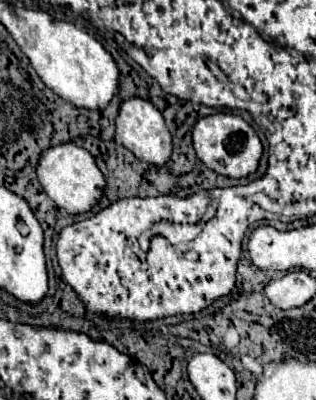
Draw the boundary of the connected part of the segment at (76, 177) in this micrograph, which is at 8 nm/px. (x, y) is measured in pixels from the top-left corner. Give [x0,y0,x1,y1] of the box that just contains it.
[38,144,106,214]

